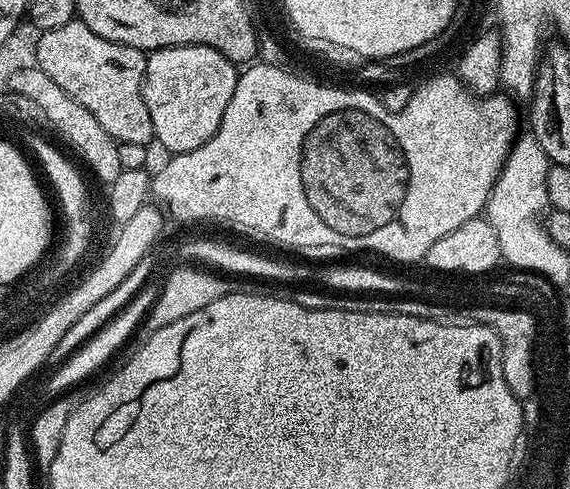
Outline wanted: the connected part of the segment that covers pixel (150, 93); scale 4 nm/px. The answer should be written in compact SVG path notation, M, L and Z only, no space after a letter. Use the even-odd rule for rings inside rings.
M179 45L154 49L147 54L144 102L154 123L154 138L169 154L189 153L209 141L226 115L226 103L234 95L237 66L214 47Z

